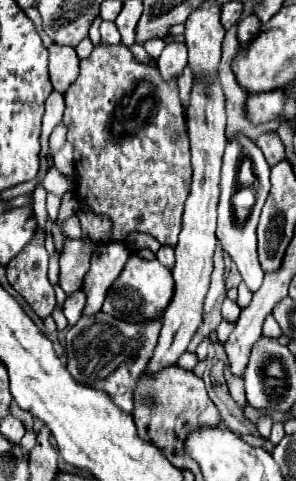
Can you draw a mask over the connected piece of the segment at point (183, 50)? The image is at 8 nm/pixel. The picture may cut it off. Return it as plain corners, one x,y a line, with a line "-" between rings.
169,42
157,60
163,80
175,80
187,66
187,46
183,42

